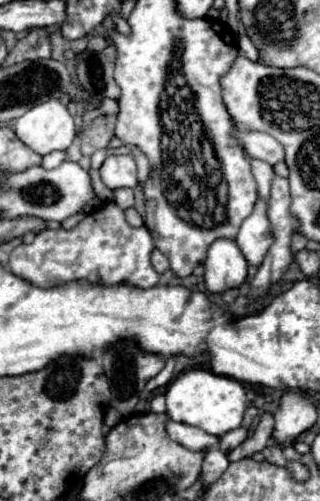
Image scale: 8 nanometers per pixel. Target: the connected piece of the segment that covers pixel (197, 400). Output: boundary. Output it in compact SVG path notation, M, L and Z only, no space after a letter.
M205 367L187 369L173 383L169 383L169 387L165 391L167 415L173 421L195 425L209 435L221 437L227 431L237 429L241 425L243 413L245 413L245 407L247 407L246 395L245 385L237 379L217 375L217 373L213 373L211 369L205 369Z

